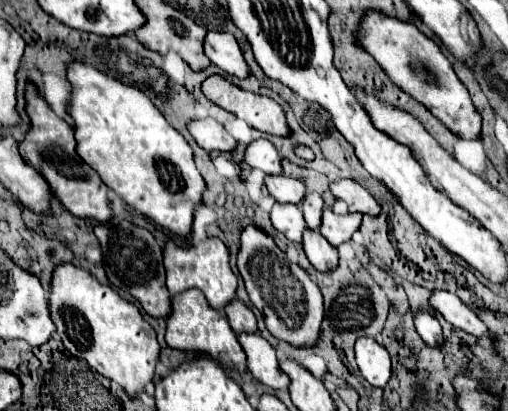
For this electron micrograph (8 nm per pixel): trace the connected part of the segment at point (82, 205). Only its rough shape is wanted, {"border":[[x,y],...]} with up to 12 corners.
{"border":[[26,87],[26,163],[76,217],[112,219],[108,185],[74,127]]}

